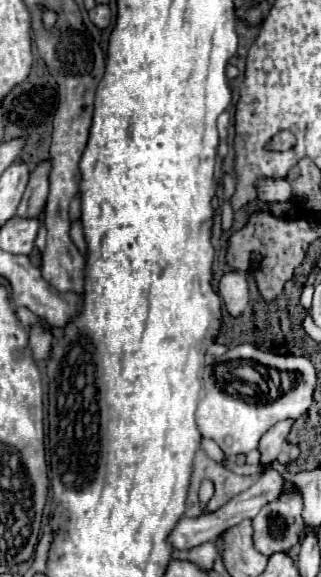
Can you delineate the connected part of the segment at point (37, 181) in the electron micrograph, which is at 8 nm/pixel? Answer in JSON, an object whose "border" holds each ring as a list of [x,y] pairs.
{"border":[[[50,159],[42,161],[34,167],[16,215],[20,215],[20,217],[38,217],[40,215],[42,207],[46,205],[46,195],[48,195],[48,187],[50,187],[50,183],[48,183],[50,169],[52,169]]]}

